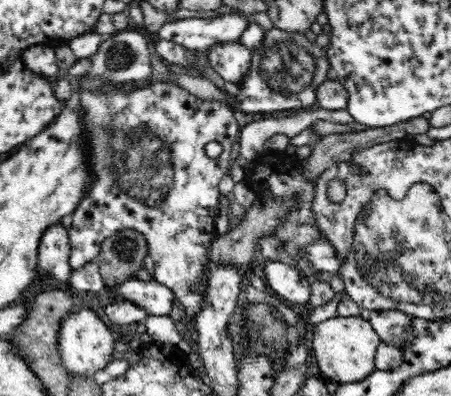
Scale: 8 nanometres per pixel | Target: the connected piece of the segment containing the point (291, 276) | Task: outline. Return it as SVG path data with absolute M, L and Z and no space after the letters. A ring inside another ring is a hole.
M263 261L263 267L262 274L267 279L266 285L272 288L276 297L294 304L309 302L310 282L302 274L281 262Z

